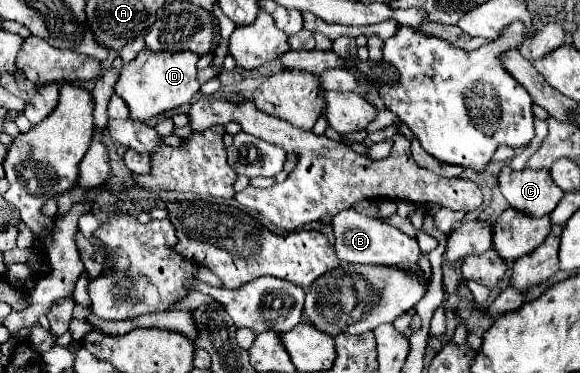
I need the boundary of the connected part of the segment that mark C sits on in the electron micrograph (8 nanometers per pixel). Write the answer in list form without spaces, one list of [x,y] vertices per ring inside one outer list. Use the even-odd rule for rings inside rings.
[[[503,168],[499,188],[511,208],[533,218],[551,214],[563,198],[563,190],[551,180],[547,170],[513,172],[511,168]]]

